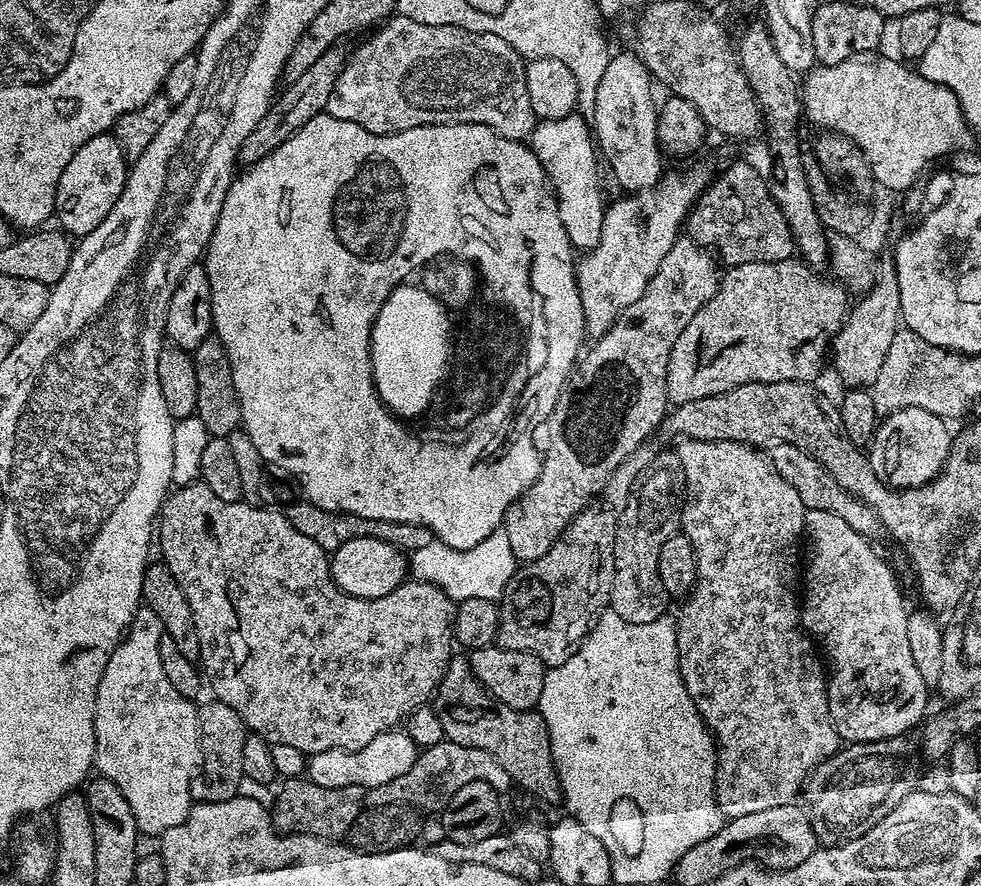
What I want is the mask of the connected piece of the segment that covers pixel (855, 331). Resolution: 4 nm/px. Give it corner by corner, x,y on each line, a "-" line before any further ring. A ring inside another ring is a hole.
891,259
879,261
874,286
857,300
860,301
851,305
848,315
844,317
843,326
832,340
830,364
836,367
837,374
848,383
849,389
867,389
881,373
890,342
902,324
898,278

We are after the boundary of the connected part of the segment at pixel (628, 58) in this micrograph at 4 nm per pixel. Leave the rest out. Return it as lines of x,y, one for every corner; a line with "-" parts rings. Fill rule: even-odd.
631,51
624,52
621,56
613,55
606,66
606,74
602,74
602,82
598,82
598,94
594,94
594,114
590,117
590,124
596,131
596,144
616,179
616,184
625,193
641,192
643,188
652,188
662,175
660,168
660,156
662,149
657,142
656,109
657,101
652,101
652,87
654,81
648,75
648,67
645,66

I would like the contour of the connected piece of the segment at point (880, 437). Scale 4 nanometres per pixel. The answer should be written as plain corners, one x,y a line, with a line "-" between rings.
906,407
885,415
877,425
867,453
876,477
897,490
920,488
931,482
944,469
952,449
954,436
947,427
946,420
922,408

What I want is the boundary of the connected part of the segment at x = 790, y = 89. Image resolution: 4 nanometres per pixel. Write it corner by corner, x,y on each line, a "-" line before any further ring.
760,22
750,25
741,34
738,59
750,90
756,95
763,131
768,131
766,141
773,155
773,172
770,177
772,201
782,210
790,226
795,251
809,268
823,269
822,266
829,263
828,236
823,222
818,218
818,205
806,168
804,172
804,164
800,161
800,136
796,131
802,123
802,109
797,77
788,69
786,62
778,58
778,50
774,50
768,29

